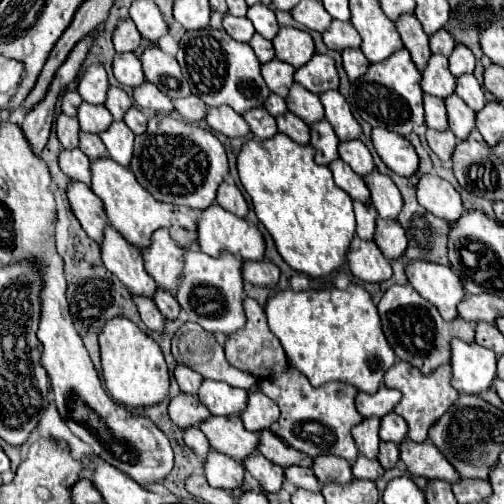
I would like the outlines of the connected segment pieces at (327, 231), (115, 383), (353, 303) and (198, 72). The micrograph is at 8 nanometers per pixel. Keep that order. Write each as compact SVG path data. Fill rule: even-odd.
M277 132L267 140L247 140L237 154L237 172L243 188L251 196L259 222L269 230L271 238L283 260L297 272L309 276L327 276L345 262L347 248L355 236L353 200L333 182L333 174L327 166L319 166L313 160L315 150L309 144L297 144L289 136Z
M127 318L109 320L99 332L99 352L103 366L103 380L109 394L125 406L153 406L169 394L169 370L161 348L137 324Z
M349 284L347 290L281 290L267 298L265 316L269 330L279 338L291 366L299 368L317 388L327 382L347 382L373 394L385 372L395 364L395 352L381 330L377 306L363 286Z
M207 26L201 30L185 32L185 36L179 40L177 62L191 82L191 92L199 96L207 106L225 104L243 114L251 108L263 106L267 94L271 94L259 72L261 64L251 46L245 42L235 42L225 30L215 30Z

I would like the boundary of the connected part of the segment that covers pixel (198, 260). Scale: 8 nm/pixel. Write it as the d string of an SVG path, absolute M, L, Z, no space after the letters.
M187 252L185 266L179 278L177 302L183 310L189 312L189 320L199 324L209 332L223 332L231 334L245 326L245 312L243 312L243 276L241 276L241 258L231 256L229 252L221 252L221 256L211 258L203 252Z

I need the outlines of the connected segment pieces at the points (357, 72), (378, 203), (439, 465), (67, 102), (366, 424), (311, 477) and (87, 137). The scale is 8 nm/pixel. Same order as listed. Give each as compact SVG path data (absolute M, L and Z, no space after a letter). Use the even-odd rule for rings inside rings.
M343 50L341 58L343 58L343 68L351 82L363 76L363 72L367 72L369 68L369 60L363 56L361 50Z
M377 170L371 172L371 176L363 176L363 180L371 192L371 204L375 206L377 214L381 218L397 218L403 208L403 200L393 180Z
M403 440L399 444L399 458L405 462L407 470L415 476L423 476L427 480L445 480L449 484L459 480L459 474L455 472L455 468L445 460L445 456L439 452L439 448L435 448L435 444L431 444L429 440L425 440L423 444L413 442L413 440Z
M65 90L63 96L61 96L61 110L63 110L67 116L75 116L81 102L83 102L83 100L81 100L81 96L79 96L75 90Z
M371 416L371 418L363 418L361 424L357 424L355 428L351 428L351 434L355 438L355 444L359 448L359 452L367 458L377 458L379 452L379 418Z
M289 466L289 468L285 468L285 478L289 482L293 482L297 488L307 488L311 492L319 492L321 490L319 480L315 478L315 474L313 474L311 468L305 468L305 466Z
M79 132L79 148L81 152L85 152L91 160L97 160L101 156L107 156L105 144L101 142L101 138L97 134L89 134L89 132Z

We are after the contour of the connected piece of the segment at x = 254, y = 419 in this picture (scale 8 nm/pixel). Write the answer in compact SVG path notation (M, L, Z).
M255 388L247 390L247 408L243 410L243 426L251 432L259 432L269 428L279 418L279 408L273 400L269 400L263 392L255 392Z

